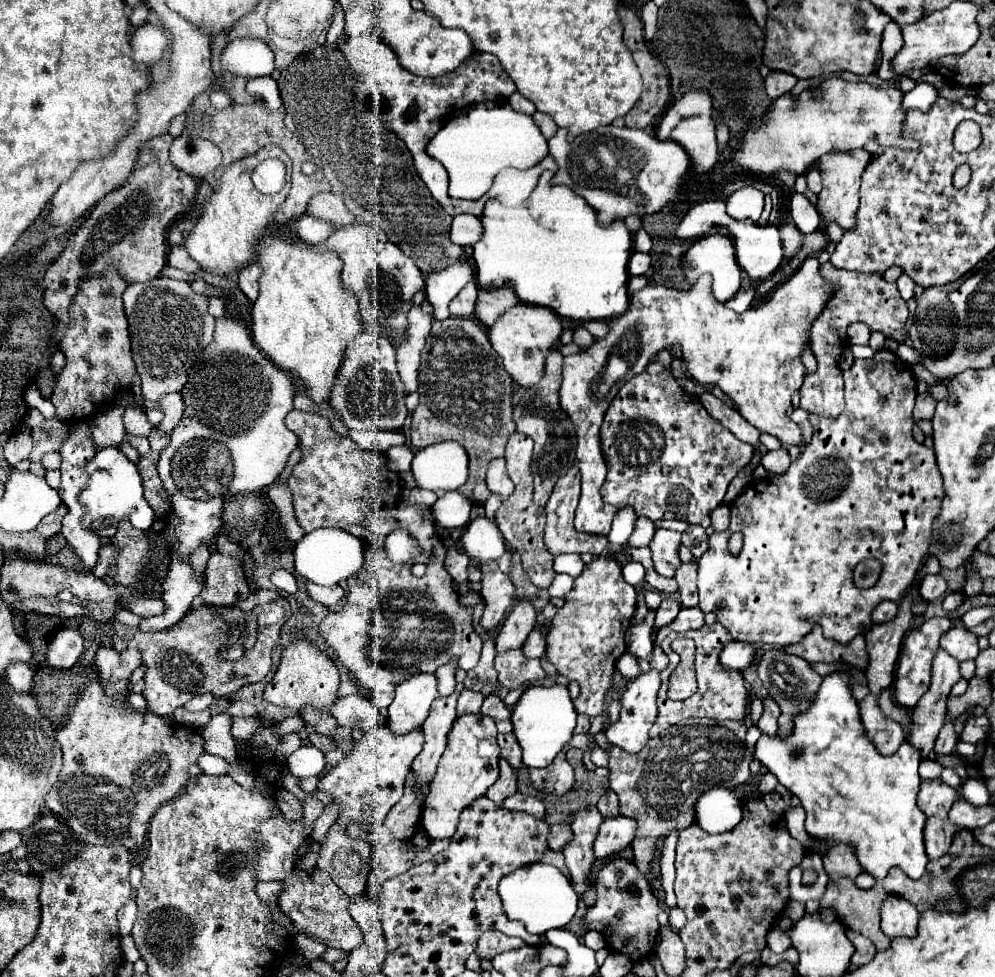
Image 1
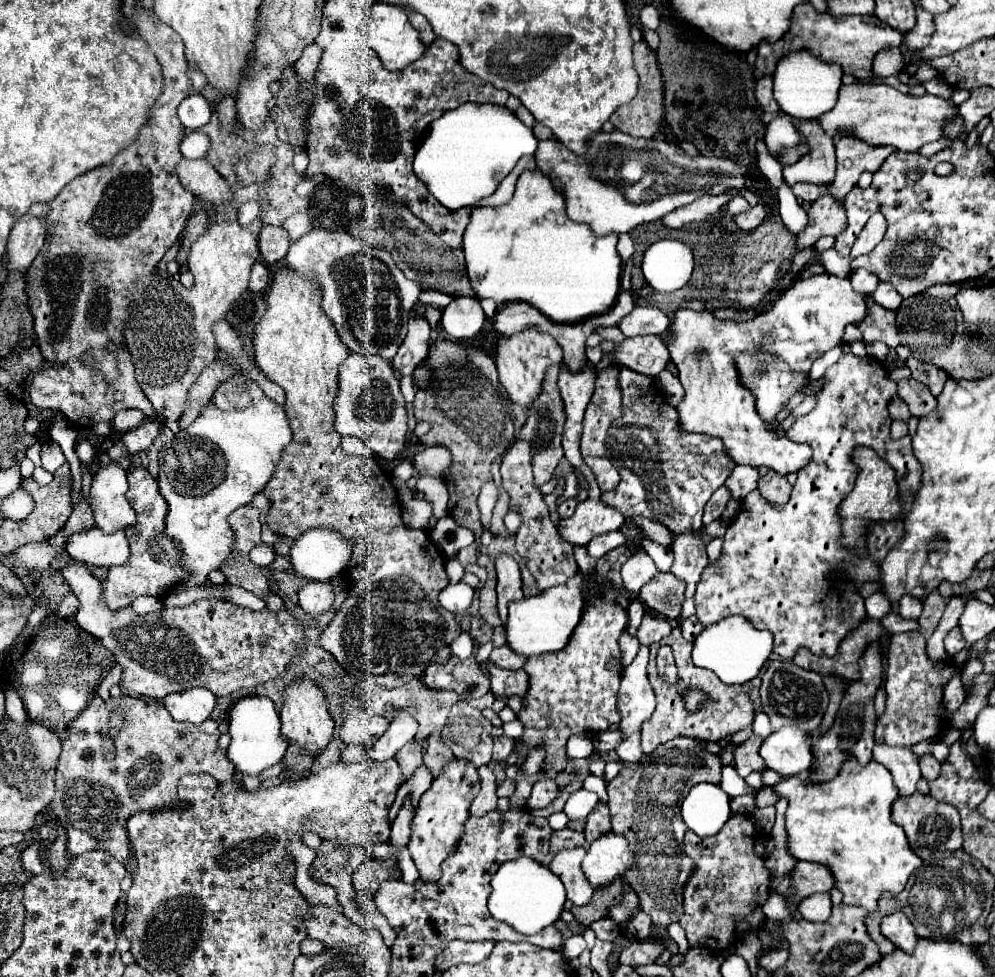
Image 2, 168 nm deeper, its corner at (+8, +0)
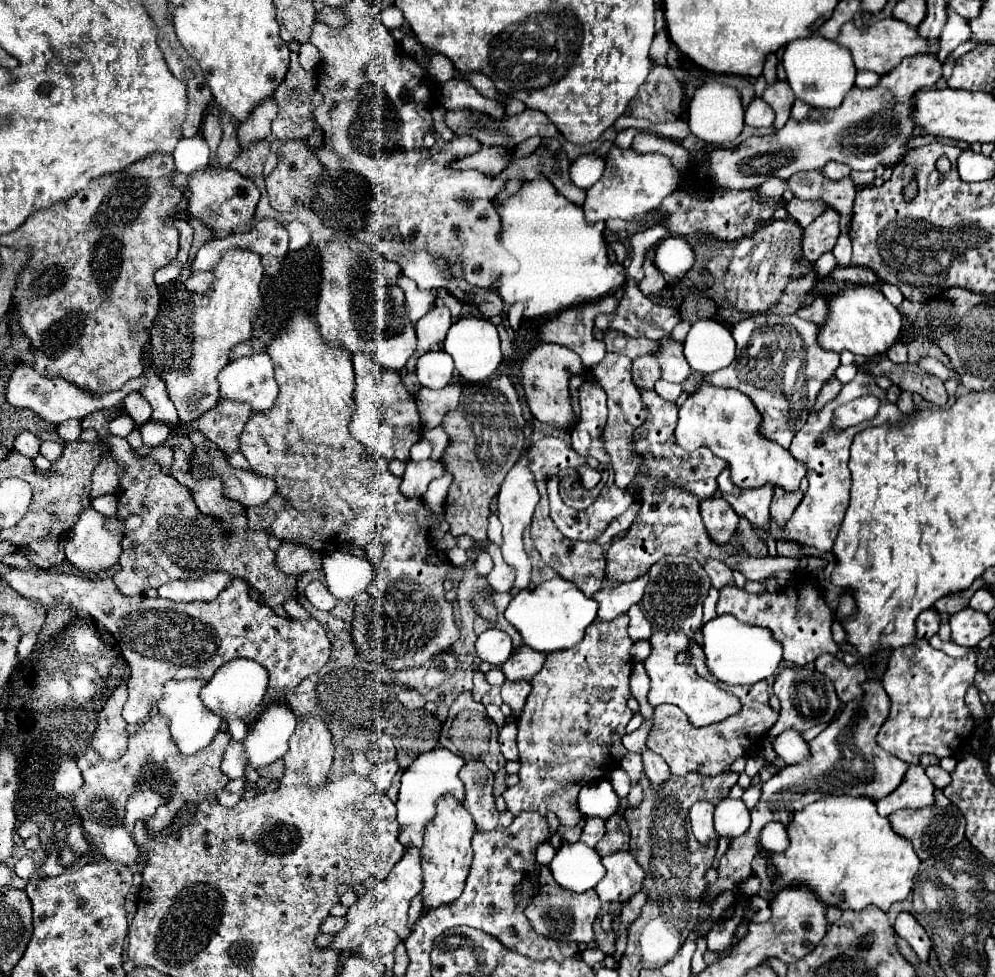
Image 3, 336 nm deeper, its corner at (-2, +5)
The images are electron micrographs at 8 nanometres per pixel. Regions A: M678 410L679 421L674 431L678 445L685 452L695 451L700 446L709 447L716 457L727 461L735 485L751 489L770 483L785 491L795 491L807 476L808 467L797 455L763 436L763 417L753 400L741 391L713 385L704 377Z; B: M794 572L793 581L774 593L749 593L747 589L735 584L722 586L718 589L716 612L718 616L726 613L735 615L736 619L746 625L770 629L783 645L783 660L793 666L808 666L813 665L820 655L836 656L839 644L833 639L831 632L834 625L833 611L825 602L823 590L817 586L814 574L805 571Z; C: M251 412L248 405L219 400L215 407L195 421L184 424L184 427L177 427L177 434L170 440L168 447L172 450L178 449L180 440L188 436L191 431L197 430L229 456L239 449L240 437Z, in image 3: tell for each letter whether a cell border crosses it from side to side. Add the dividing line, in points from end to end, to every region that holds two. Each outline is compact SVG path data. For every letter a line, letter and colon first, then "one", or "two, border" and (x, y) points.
A: one
B: one
C: one

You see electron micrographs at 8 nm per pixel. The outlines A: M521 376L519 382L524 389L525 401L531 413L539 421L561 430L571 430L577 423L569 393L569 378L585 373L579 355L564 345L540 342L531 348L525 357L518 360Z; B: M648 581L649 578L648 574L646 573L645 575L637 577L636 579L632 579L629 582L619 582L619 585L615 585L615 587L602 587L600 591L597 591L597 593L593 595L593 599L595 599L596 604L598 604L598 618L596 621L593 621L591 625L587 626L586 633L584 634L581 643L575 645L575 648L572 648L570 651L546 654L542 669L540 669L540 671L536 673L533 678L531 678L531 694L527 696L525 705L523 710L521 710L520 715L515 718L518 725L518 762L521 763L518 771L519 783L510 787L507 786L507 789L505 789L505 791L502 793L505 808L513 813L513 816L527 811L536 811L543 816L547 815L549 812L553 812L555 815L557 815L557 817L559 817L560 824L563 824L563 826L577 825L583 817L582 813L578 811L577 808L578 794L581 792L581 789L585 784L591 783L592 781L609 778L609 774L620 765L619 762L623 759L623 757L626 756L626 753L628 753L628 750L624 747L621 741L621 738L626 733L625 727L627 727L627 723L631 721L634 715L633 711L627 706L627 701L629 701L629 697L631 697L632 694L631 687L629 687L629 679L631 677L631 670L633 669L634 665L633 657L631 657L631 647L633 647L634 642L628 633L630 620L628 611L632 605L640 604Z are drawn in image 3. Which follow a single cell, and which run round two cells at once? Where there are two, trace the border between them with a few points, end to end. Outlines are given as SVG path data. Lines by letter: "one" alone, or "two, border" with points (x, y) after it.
A: one
B: two, border (627, 614), (621, 613), (610, 620), (597, 618)

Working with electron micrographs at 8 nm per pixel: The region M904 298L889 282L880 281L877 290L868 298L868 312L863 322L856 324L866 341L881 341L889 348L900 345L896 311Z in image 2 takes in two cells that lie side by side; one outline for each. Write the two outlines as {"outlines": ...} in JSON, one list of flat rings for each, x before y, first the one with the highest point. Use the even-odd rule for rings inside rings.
{"outlines":[[[885,281,879,282,877,290,870,294,870,297,872,297,872,300,875,301,877,305,885,308,885,310,892,311,898,311,904,299,898,294,892,284]],[[872,297,868,298,868,312,863,322,856,324,866,341,881,341,889,348,896,349,900,345,896,325,896,311,885,310,877,305]]]}

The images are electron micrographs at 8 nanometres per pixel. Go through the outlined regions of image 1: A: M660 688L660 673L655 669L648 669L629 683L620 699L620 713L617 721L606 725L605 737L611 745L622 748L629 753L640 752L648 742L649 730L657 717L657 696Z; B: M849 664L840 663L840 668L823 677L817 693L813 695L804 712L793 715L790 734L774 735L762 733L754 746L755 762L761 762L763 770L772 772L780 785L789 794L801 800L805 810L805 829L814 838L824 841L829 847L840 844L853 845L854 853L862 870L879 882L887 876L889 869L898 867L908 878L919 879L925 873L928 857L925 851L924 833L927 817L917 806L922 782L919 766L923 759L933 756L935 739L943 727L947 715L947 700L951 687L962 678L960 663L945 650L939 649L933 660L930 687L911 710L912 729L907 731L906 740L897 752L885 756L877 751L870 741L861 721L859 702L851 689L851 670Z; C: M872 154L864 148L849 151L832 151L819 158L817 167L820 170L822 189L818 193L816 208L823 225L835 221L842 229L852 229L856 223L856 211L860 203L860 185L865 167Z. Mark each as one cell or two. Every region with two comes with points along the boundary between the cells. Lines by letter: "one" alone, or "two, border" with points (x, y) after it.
A: one
B: two, border (907, 736), (921, 751), (924, 758)
C: one

